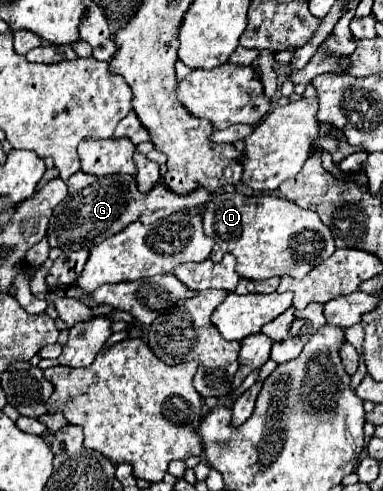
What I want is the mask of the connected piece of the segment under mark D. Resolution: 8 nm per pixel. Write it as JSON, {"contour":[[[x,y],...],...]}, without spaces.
{"contour":[[[222,194],[204,204],[202,220],[206,236],[216,242],[210,258],[218,262],[226,252],[234,254],[240,278],[248,280],[266,280],[272,276],[304,278],[336,250],[332,234],[320,222],[320,216],[280,196]]]}

